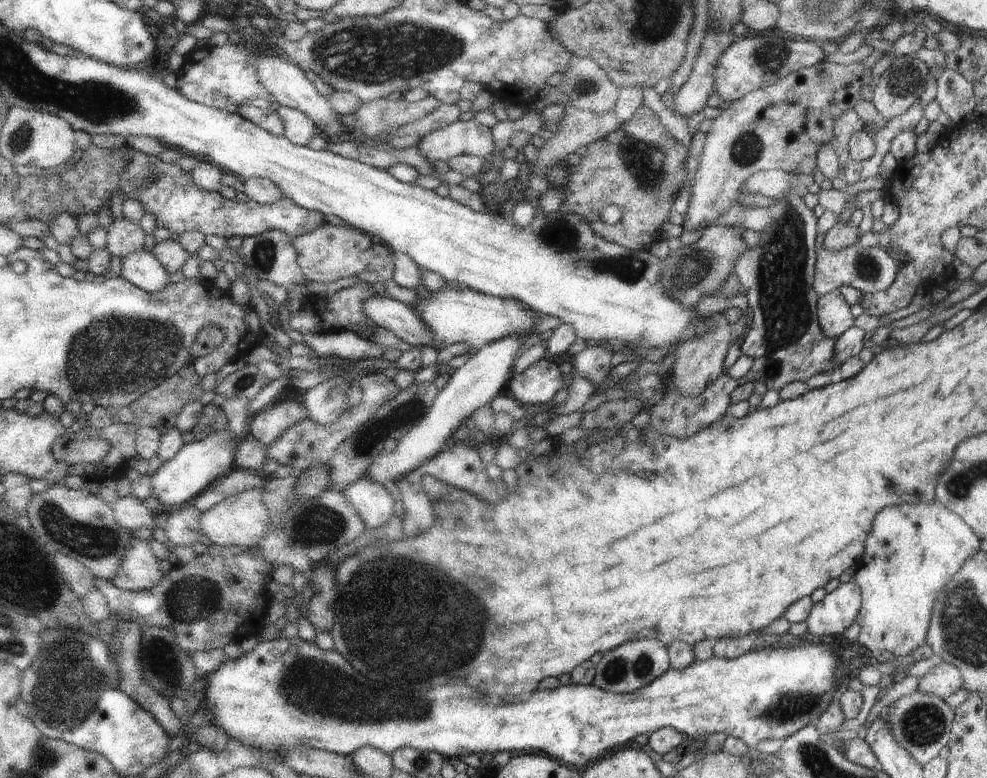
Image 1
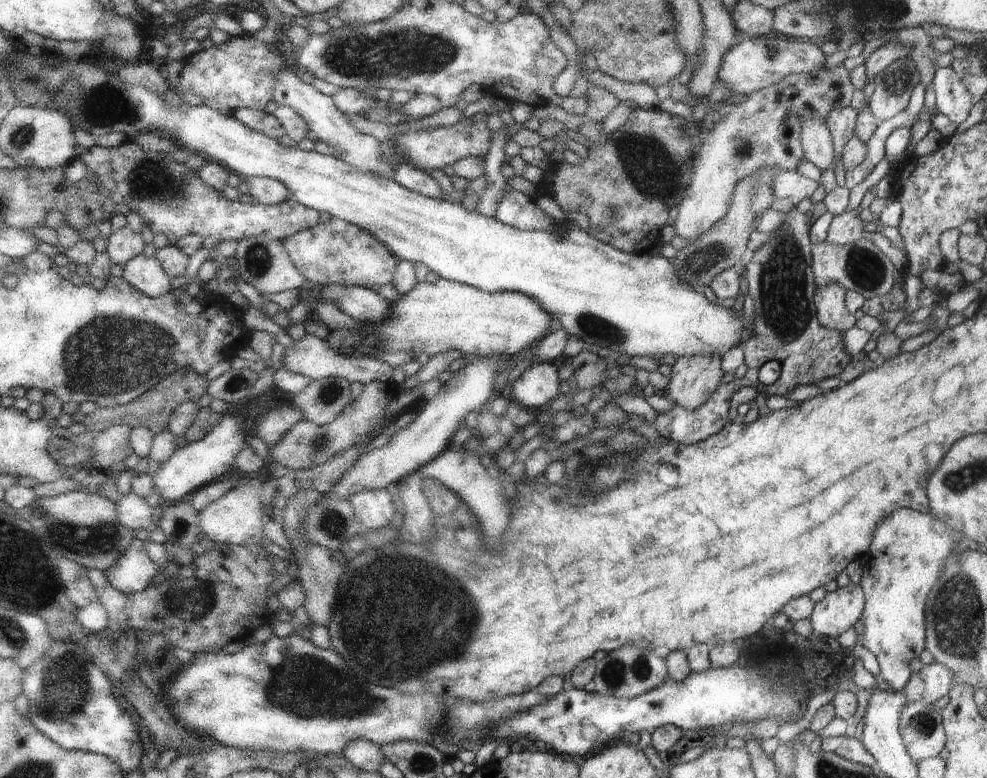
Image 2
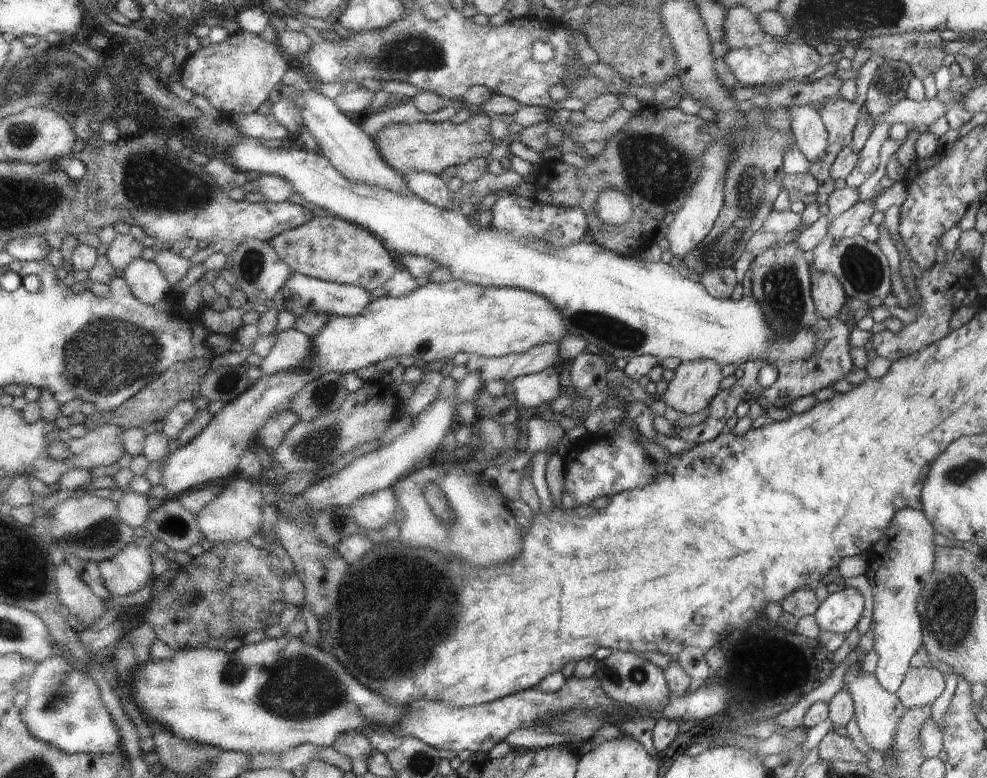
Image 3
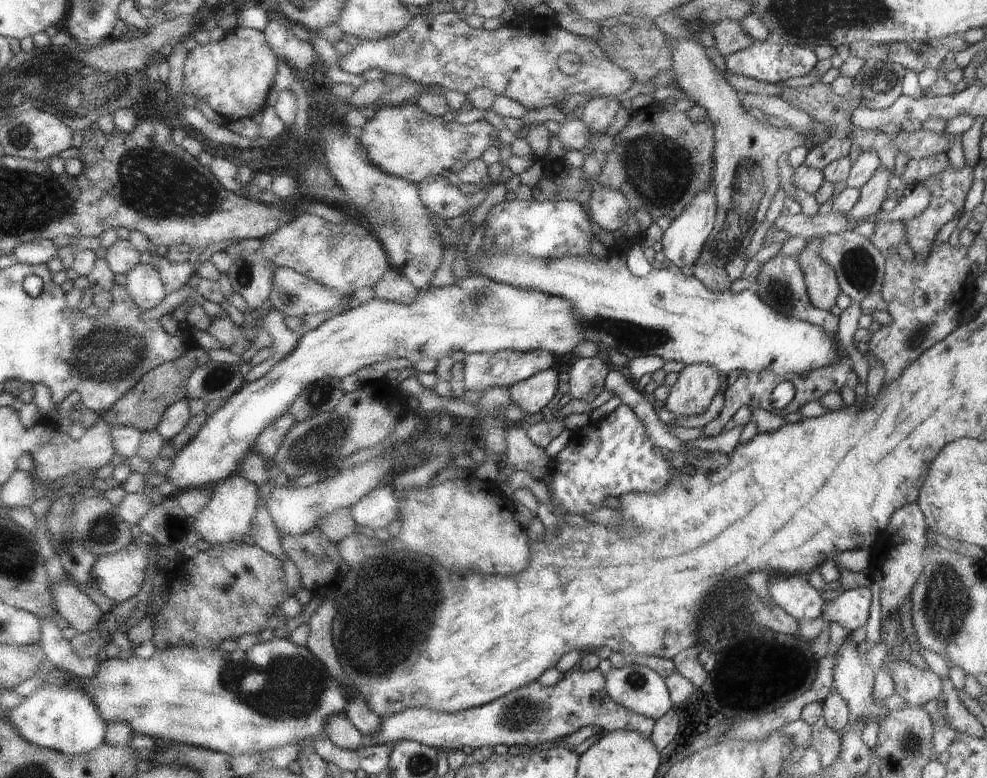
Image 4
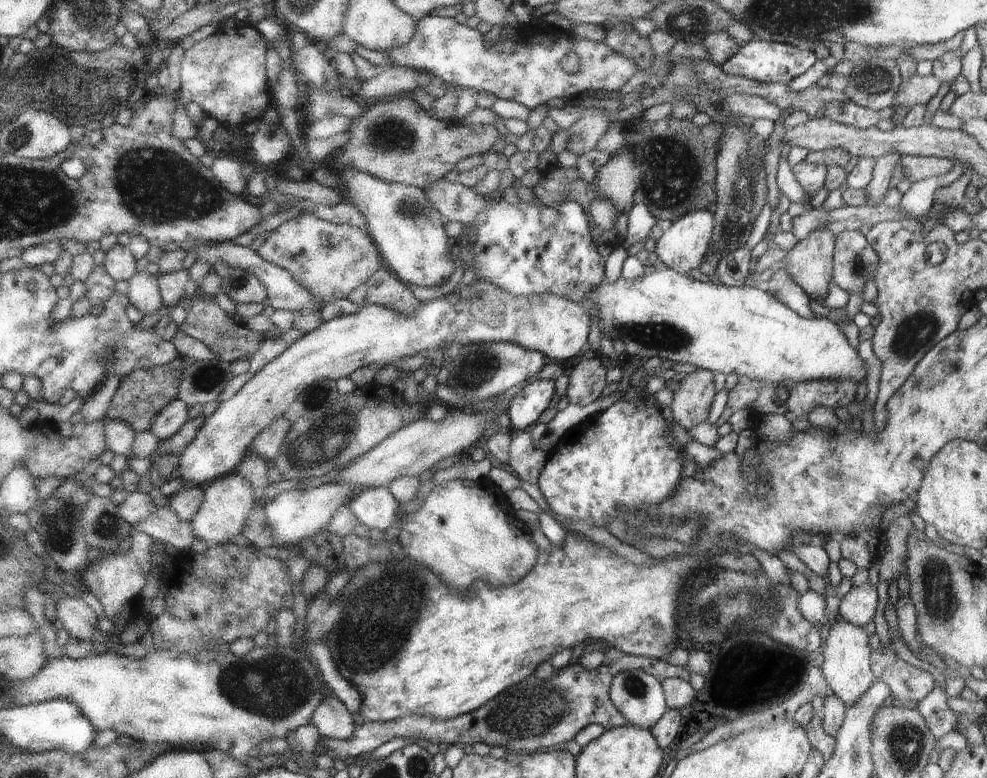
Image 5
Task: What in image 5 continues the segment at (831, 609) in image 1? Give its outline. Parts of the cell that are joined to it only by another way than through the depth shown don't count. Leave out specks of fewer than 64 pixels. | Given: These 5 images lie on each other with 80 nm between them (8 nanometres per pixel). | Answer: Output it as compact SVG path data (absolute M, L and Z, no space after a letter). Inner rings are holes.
M862 582L860 586L850 588L850 592L840 600L838 616L846 624L863 627L874 621L878 604L880 600L878 600L877 588L870 582Z

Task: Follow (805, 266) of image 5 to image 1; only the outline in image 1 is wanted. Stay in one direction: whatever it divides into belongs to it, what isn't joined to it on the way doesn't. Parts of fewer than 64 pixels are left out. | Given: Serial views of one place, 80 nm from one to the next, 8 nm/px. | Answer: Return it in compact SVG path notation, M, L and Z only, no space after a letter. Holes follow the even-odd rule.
M838 289L817 295L817 319L821 329L837 339L843 332L853 326L855 318L850 311L850 303L844 299Z

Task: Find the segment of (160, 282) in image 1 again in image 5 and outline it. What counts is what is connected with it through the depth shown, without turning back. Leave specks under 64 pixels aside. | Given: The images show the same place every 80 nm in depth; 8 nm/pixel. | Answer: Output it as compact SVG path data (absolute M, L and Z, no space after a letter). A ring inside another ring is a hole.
M136 272L128 280L128 300L142 314L150 315L158 312L163 306L160 286L156 275L145 272Z

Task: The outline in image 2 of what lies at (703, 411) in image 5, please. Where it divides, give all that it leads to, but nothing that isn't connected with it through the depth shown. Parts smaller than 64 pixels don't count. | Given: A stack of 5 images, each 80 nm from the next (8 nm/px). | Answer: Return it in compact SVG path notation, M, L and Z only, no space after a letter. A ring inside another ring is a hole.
M694 355L676 358L663 395L686 410L699 409L721 386L722 380L726 380L722 357Z

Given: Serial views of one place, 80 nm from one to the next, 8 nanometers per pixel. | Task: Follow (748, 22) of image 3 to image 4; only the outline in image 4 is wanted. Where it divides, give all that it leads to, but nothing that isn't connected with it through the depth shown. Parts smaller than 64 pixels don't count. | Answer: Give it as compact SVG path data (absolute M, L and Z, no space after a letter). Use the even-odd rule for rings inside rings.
M721 20L710 30L715 40L715 48L726 58L729 54L747 49L754 39L743 30L739 21Z

